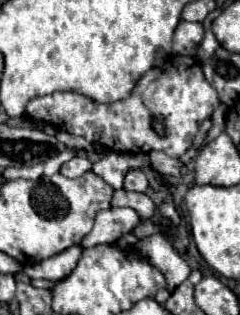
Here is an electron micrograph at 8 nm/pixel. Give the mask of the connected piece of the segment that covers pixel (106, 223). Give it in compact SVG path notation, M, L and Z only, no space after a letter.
M108 208L96 214L92 232L80 242L82 248L114 244L122 234L130 234L138 226L138 214L130 208Z

